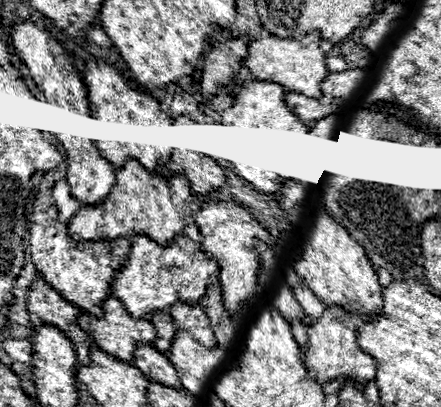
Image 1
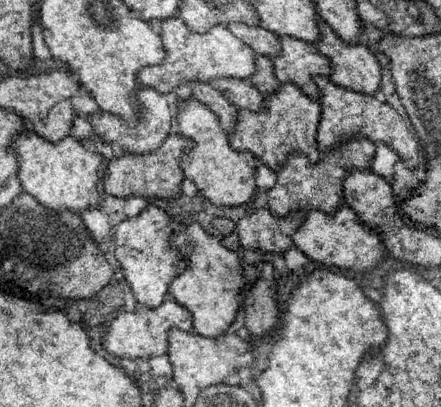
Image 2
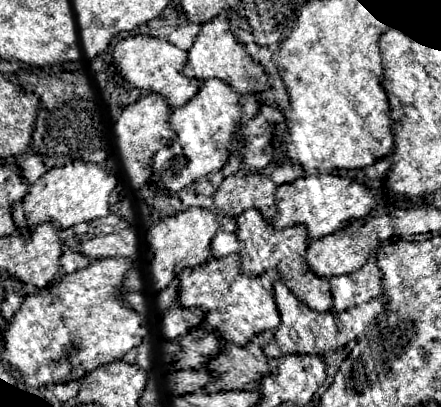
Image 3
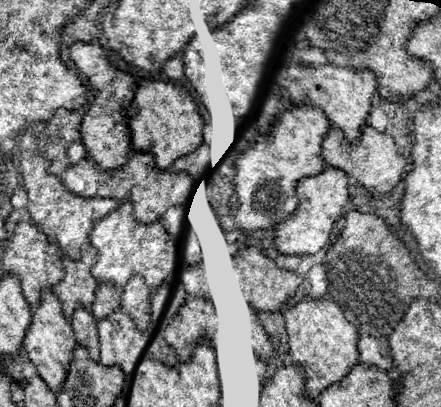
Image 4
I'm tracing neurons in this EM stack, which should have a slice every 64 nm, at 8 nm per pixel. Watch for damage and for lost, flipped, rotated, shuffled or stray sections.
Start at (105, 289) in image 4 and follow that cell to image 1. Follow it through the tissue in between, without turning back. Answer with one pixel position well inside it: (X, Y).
(165, 326)

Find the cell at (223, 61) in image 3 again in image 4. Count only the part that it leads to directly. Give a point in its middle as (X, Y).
(344, 96)

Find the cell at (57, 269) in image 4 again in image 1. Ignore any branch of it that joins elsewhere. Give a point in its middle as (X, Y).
(44, 300)

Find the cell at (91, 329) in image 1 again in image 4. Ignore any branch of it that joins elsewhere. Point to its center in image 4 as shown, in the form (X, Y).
(77, 287)

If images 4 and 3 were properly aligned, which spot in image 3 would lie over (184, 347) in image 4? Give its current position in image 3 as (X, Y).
(129, 285)

